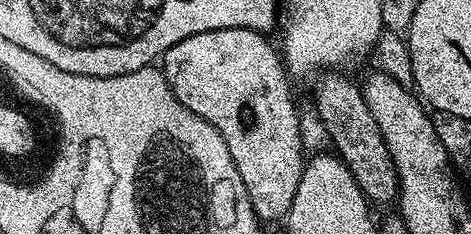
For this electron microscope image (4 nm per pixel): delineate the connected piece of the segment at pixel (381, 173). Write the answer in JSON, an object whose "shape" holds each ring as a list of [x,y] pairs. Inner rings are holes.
{"shape":[[[346,73],[323,74],[326,76],[314,87],[313,110],[318,112],[327,140],[332,147],[334,143],[333,150],[346,164],[367,200],[374,205],[393,204],[398,197],[398,170],[392,161],[392,153],[388,153],[388,145],[384,145],[380,125],[376,125],[371,111],[368,110],[361,86],[342,74]]]}

